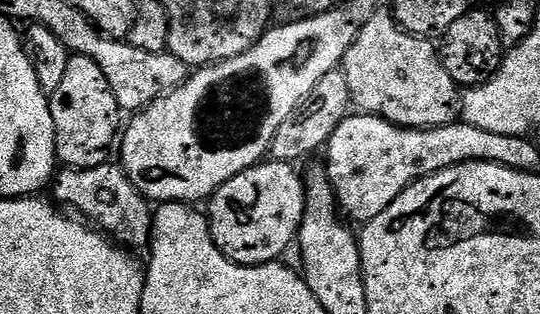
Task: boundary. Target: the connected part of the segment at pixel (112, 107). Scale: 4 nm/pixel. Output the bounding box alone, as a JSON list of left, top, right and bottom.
[48,56,122,169]

